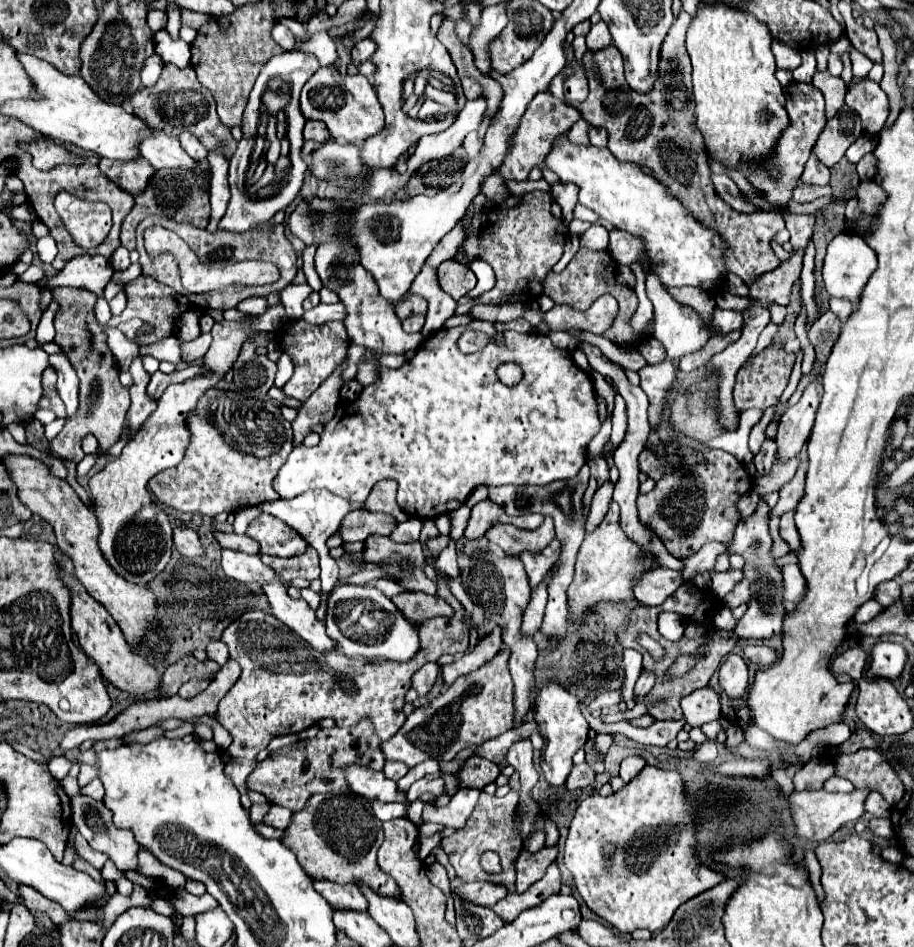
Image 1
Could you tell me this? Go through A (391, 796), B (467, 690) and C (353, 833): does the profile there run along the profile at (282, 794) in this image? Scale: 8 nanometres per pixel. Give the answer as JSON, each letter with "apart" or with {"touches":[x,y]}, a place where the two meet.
{"A":{"touches":[359,765]},"B":{"touches":[382,751]},"C":{"touches":[313,796]}}

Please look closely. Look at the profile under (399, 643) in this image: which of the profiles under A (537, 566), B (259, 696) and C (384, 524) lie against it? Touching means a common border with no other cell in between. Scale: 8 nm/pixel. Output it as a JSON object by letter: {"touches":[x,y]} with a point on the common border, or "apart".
{"A":"apart","B":{"touches":[385,659]},"C":"apart"}

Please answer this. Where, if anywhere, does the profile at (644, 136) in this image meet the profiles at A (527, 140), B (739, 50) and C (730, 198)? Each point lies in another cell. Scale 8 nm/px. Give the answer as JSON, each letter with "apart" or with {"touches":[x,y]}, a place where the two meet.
{"A":{"touches":[577,109]},"B":{"touches":[691,89]},"C":{"touches":[726,202]}}

